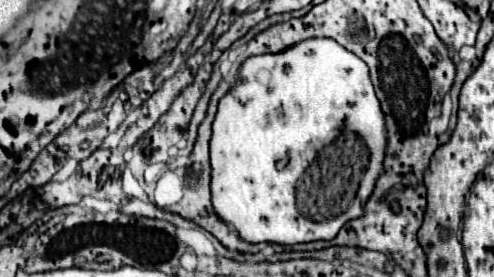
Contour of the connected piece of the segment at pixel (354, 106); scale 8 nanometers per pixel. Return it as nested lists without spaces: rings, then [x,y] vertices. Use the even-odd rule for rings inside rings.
[[[314,37],[278,55],[252,55],[242,63],[240,75],[244,81],[238,81],[220,99],[212,123],[210,193],[214,213],[232,225],[246,243],[296,245],[334,239],[350,219],[364,215],[364,205],[384,171],[386,123],[366,63],[334,39]],[[298,133],[306,141],[300,147],[294,141]]]

